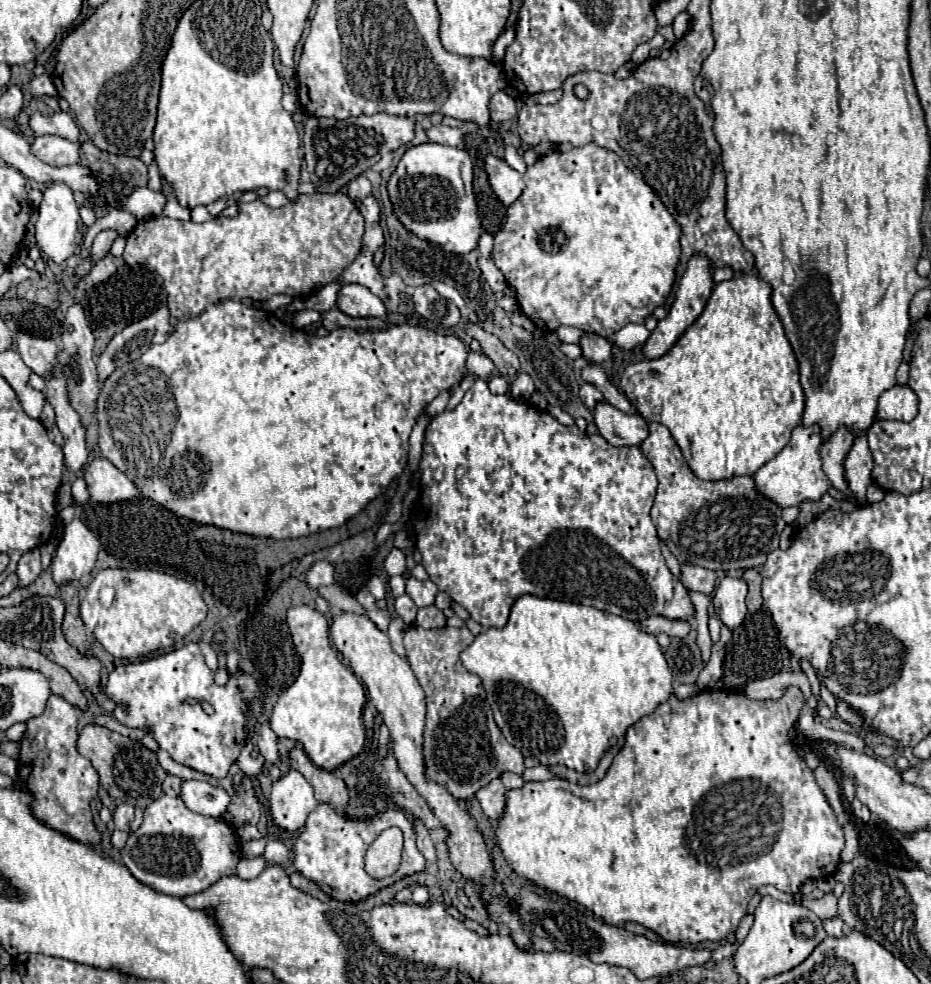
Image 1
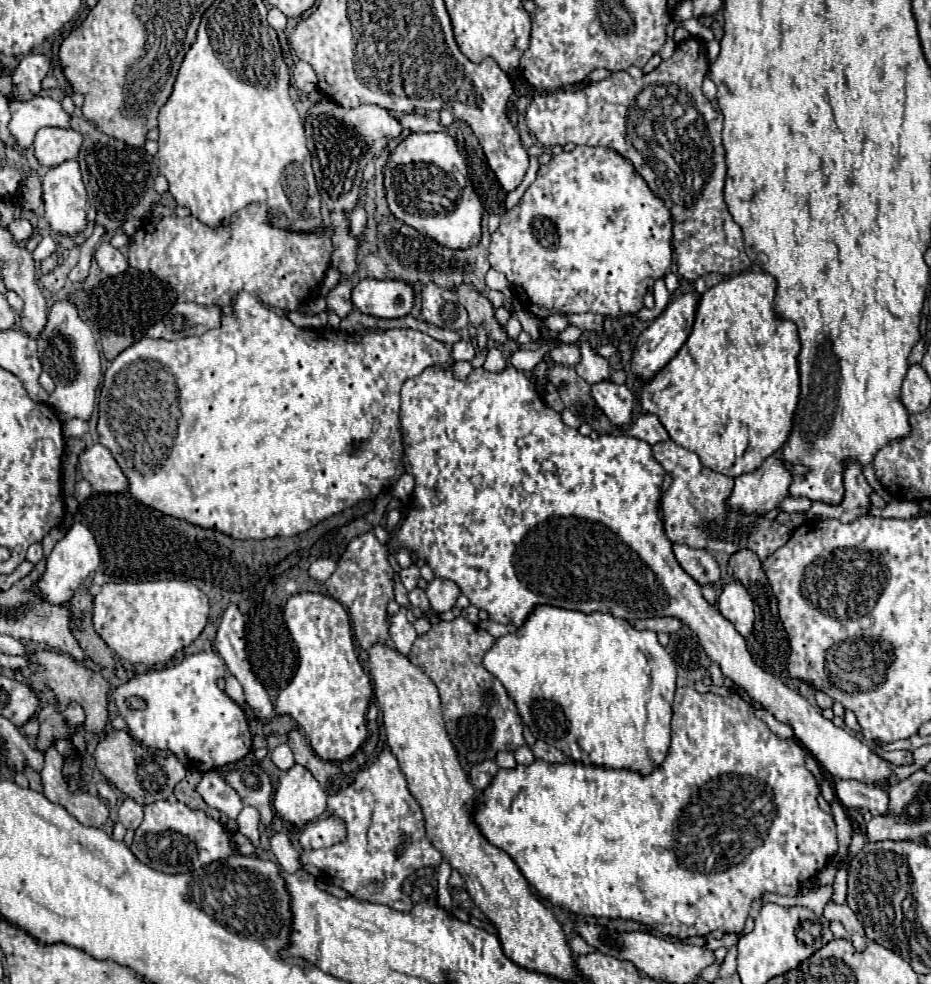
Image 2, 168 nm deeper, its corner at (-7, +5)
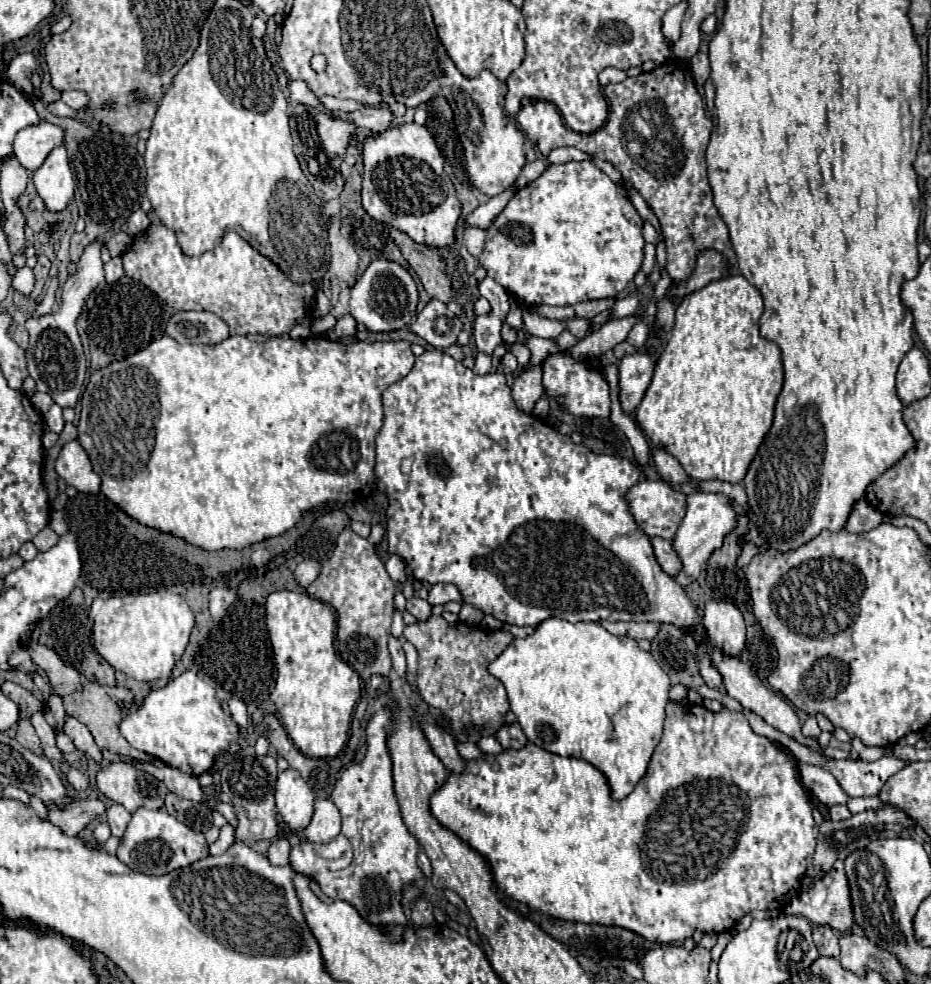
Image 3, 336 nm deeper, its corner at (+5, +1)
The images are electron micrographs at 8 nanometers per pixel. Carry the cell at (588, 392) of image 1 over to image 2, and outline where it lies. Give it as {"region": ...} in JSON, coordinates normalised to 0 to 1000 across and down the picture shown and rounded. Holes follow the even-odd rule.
{"region":[[[631,346],[622,348],[622,358],[624,358],[624,368],[618,370],[618,378],[624,384],[628,384],[633,390],[639,390],[639,388],[646,388],[648,384],[654,384],[654,380],[656,380],[654,366],[643,362]]]}

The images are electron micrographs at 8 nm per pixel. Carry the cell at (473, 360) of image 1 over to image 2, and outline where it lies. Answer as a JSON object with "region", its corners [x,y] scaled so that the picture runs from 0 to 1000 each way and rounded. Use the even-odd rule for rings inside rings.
{"region":[[[491,348],[491,350],[484,352],[482,360],[489,368],[491,366],[508,366],[510,364],[510,354],[506,352],[506,348]]]}

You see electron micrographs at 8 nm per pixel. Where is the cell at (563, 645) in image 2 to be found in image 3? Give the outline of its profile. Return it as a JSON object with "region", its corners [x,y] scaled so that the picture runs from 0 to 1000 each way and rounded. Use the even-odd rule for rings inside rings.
{"region":[[[588,628],[583,630],[573,644],[568,644],[566,648],[562,650],[551,650],[530,673],[525,673],[523,677],[525,685],[536,689],[545,701],[545,709],[547,709],[547,715],[549,715],[549,724],[555,728],[555,734],[560,738],[560,742],[564,744],[564,748],[568,750],[568,754],[577,756],[579,760],[588,762],[588,764],[594,764],[594,766],[600,766],[600,768],[615,768],[615,770],[624,770],[624,772],[631,772],[633,776],[637,776],[639,780],[643,780],[654,799],[656,799],[656,805],[658,805],[658,811],[661,813],[667,813],[671,811],[673,807],[678,807],[678,803],[684,799],[684,795],[691,791],[691,787],[695,785],[695,778],[697,778],[697,772],[699,772],[699,766],[704,762],[704,758],[708,756],[710,748],[712,748],[712,730],[714,730],[714,715],[719,711],[719,689],[716,685],[712,683],[712,679],[704,673],[704,669],[689,661],[684,657],[684,650],[680,648],[673,648],[673,646],[658,646],[654,644],[648,636],[643,636],[641,632],[620,632],[620,634],[613,634],[609,630],[600,630],[600,628]]]}

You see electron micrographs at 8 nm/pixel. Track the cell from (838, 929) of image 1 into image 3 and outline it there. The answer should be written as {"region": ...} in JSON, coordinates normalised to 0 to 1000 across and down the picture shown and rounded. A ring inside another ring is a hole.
{"region":[[[878,941],[873,945],[873,955],[884,972],[901,972],[901,949],[890,941]]]}

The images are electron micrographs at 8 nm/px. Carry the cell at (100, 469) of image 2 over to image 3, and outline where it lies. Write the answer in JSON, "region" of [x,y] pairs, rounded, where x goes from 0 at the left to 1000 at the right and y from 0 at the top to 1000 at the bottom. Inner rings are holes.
{"region":[[[76,447],[66,455],[59,478],[74,494],[81,494],[85,500],[104,502],[108,496],[108,486],[102,482],[93,459],[83,447]]]}

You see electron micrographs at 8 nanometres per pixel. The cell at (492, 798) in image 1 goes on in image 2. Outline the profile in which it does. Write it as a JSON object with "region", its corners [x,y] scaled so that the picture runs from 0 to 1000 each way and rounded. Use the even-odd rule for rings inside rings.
{"region":[[[519,772],[504,776],[504,793],[512,803],[521,803],[527,797],[527,791],[534,787],[536,778],[530,772]]]}

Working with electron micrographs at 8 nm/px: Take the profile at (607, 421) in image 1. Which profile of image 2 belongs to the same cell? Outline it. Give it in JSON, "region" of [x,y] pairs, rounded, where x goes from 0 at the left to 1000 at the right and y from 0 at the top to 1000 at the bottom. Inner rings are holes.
{"region":[[[648,386],[635,392],[635,402],[661,433],[673,433],[678,429],[680,400],[673,392]]]}

